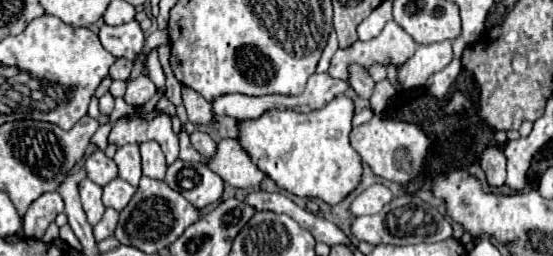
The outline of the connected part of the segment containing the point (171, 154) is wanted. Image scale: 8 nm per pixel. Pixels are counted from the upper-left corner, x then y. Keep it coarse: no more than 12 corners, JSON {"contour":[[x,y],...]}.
{"contour":[[157,110],[153,120],[139,112],[121,116],[109,134],[117,148],[155,140],[177,160],[179,140],[169,114]]}

